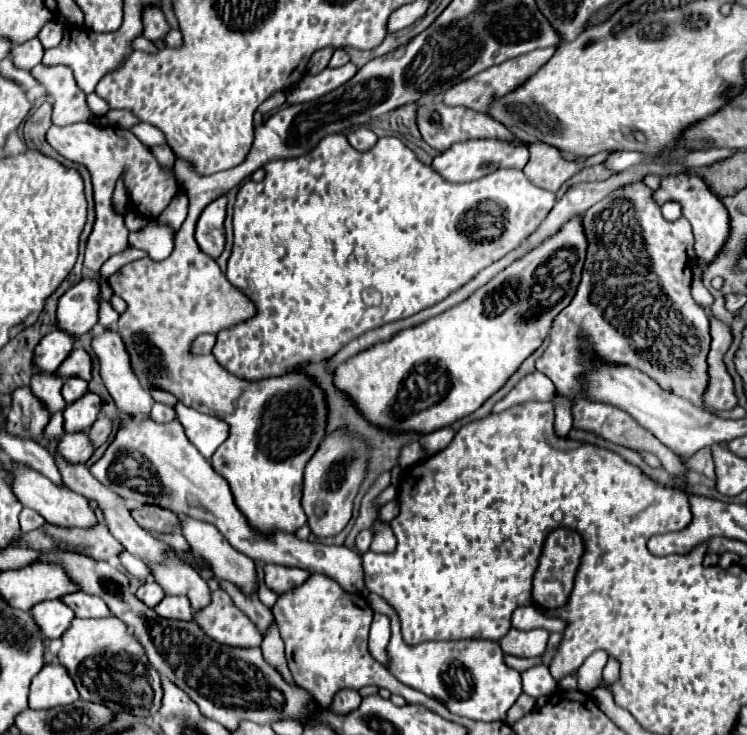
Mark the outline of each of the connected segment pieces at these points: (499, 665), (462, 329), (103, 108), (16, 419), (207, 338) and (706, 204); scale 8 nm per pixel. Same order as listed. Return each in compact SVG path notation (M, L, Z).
M376 593L368 595L372 611L386 613L392 619L392 639L388 643L390 673L408 687L414 687L428 697L444 703L452 713L468 719L506 719L506 711L522 693L520 673L504 663L504 653L498 641L464 639L464 641L426 641L420 645L406 645L400 635L396 613Z
M574 215L560 227L558 233L510 263L486 285L478 287L466 301L420 325L402 329L392 339L376 343L340 363L336 367L336 387L352 397L368 421L386 429L430 433L434 429L452 425L454 421L474 413L508 381L520 363L542 345L552 321L576 293L584 259L586 233L582 231L582 215Z
M90 93L90 95L86 97L86 103L88 103L88 109L90 109L96 117L102 117L102 115L108 113L108 105L106 105L106 101L104 101L104 99L98 99L96 93Z
M18 387L18 391L12 393L12 409L6 417L6 427L10 433L22 437L22 439L34 439L38 437L44 427L50 421L50 411L34 399L30 387Z
M200 335L198 339L194 339L190 351L194 351L194 355L208 355L212 351L214 343L216 343L214 335Z
M676 175L676 177L664 177L660 181L660 187L654 191L652 199L656 199L658 205L664 205L666 201L676 201L682 205L682 215L690 221L694 231L694 251L698 259L712 261L714 259L714 237L716 237L716 251L724 243L728 235L728 211L720 203L720 199L706 187L706 183L698 175Z

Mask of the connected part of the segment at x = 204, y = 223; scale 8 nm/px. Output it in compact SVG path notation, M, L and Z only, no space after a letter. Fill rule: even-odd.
M226 197L212 201L196 223L196 241L200 249L216 259L224 249L224 217L226 217Z

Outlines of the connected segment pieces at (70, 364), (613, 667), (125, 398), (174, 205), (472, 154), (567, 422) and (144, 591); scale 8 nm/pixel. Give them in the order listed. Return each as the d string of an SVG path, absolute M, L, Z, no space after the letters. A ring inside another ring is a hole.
M76 347L72 353L70 353L70 359L66 359L58 371L58 375L62 375L64 379L68 377L82 377L84 381L90 381L92 379L92 357L84 351L84 347Z
M610 659L610 661L606 663L606 667L604 667L602 681L604 681L606 685L612 685L612 683L618 681L618 677L620 677L620 665L618 665L616 659Z
M98 331L98 335L92 341L92 349L94 349L96 357L100 359L102 381L106 385L108 393L114 397L118 411L126 413L128 417L148 419L154 399L148 393L148 389L144 389L142 383L138 381L138 377L134 375L134 369L130 367L130 355L126 355L126 345L122 343L122 337L116 331Z
M180 191L180 193L170 201L170 205L168 205L154 221L166 221L166 225L172 225L172 227L170 227L172 231L178 231L178 227L180 227L182 221L186 219L186 211L188 211L188 199L186 199L186 193Z
M478 139L478 141L464 141L460 145L452 145L448 151L434 157L432 167L452 183L466 183L480 179L498 167L514 167L522 169L528 163L528 145L516 141L500 141L500 139Z
M554 397L554 405L556 405L556 425L554 431L558 437L566 437L568 431L572 429L572 413L570 413L570 403L564 397Z
M146 581L138 591L136 591L136 597L140 599L140 601L144 601L148 607L156 607L162 599L164 599L164 591L162 591L162 587L158 587L158 583L154 583L154 581Z

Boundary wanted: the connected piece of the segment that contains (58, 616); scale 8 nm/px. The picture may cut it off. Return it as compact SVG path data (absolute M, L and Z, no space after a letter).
M46 601L46 603L38 603L32 609L32 615L36 619L36 623L42 629L42 635L46 639L60 639L62 633L70 627L72 619L74 619L74 611L64 605L62 601Z

